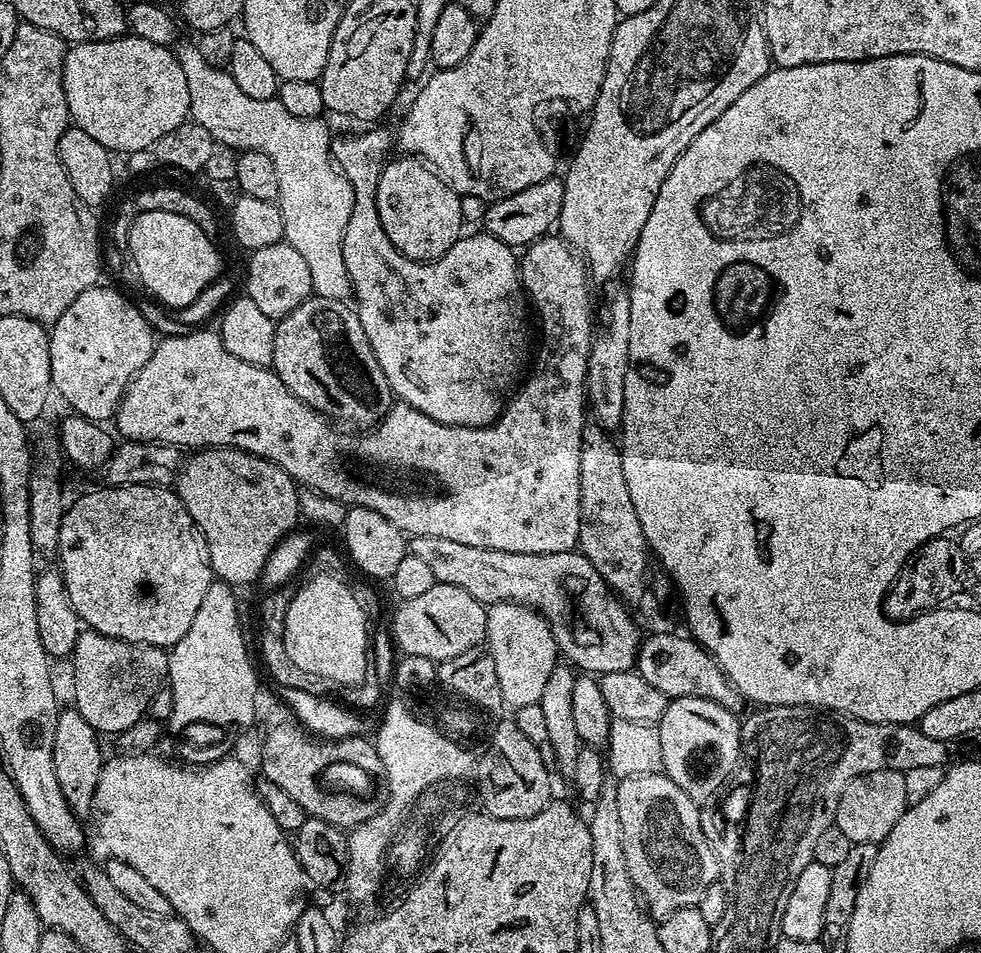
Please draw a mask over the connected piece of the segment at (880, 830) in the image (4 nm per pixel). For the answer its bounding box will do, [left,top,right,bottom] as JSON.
[835,770,907,845]

